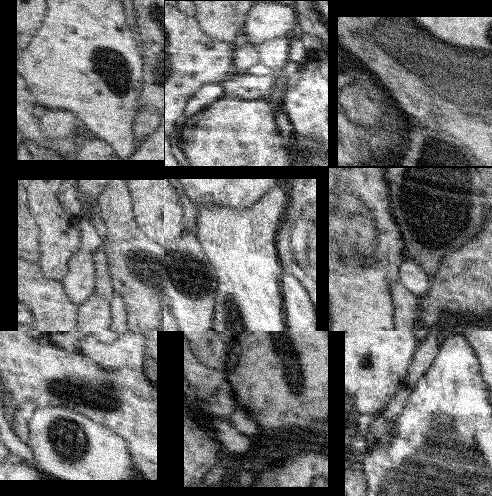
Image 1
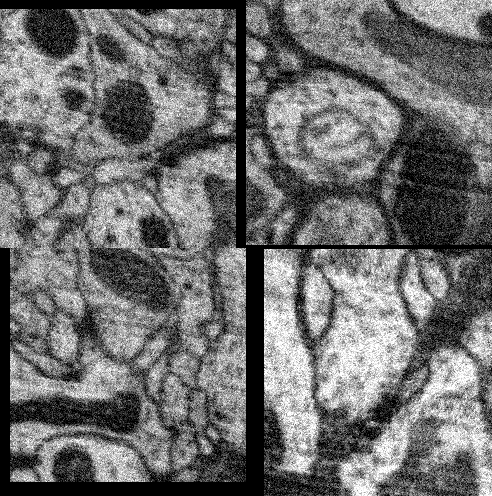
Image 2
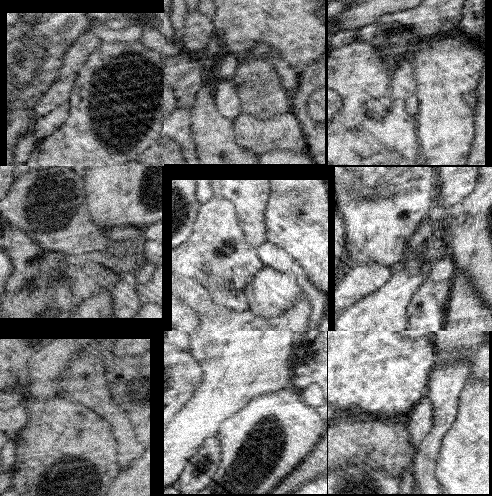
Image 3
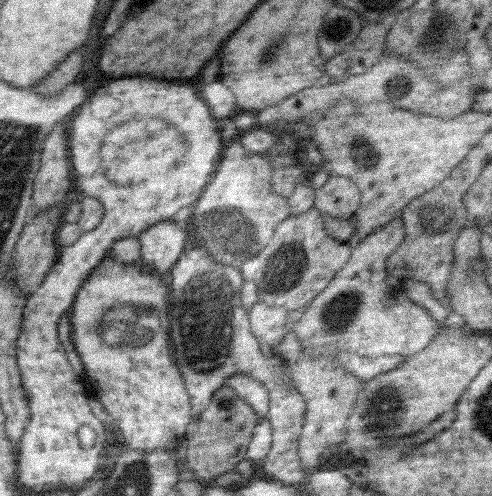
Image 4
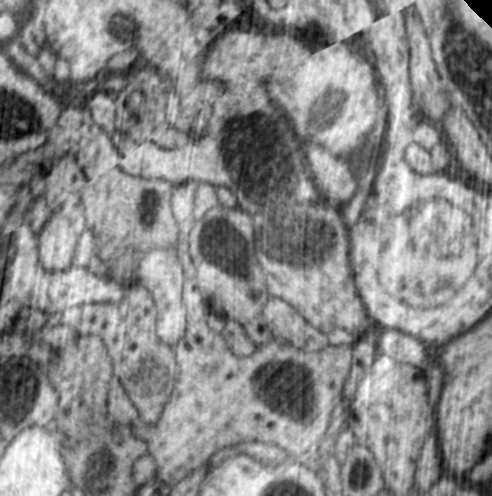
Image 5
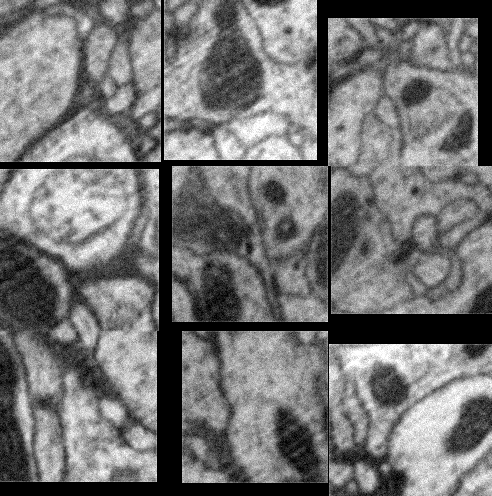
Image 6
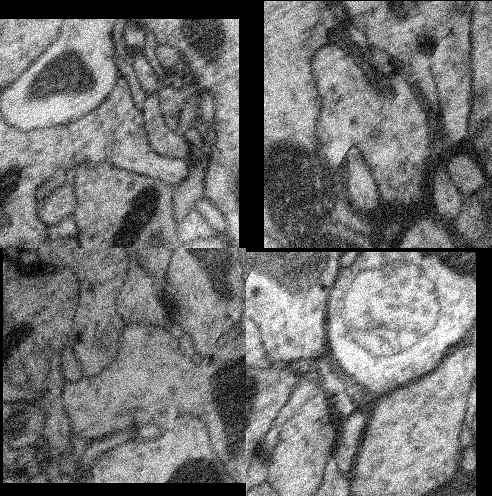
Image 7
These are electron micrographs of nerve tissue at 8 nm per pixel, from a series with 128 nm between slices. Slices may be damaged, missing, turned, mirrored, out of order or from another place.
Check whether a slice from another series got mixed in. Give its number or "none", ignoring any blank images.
none

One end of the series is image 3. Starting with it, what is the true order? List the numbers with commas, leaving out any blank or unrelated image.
3, 4, 5, 7, 6, 2, 1

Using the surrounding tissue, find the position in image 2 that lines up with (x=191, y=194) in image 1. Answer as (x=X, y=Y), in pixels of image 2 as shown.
(x=177, y=217)

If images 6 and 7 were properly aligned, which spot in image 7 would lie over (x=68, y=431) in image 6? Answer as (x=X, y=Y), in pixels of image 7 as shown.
(x=465, y=59)

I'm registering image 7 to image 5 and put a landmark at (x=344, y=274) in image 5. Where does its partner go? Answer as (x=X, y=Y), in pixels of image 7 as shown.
(x=318, y=301)

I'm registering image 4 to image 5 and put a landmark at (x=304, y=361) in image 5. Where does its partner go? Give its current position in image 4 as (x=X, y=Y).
(x=311, y=139)

